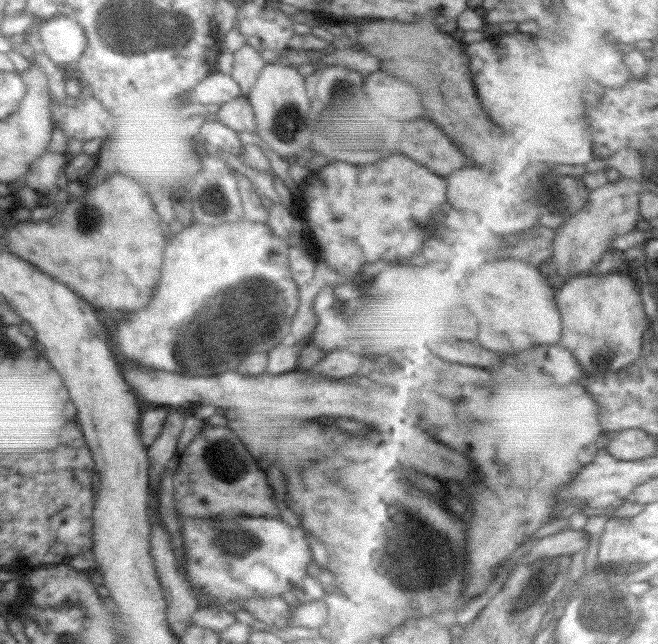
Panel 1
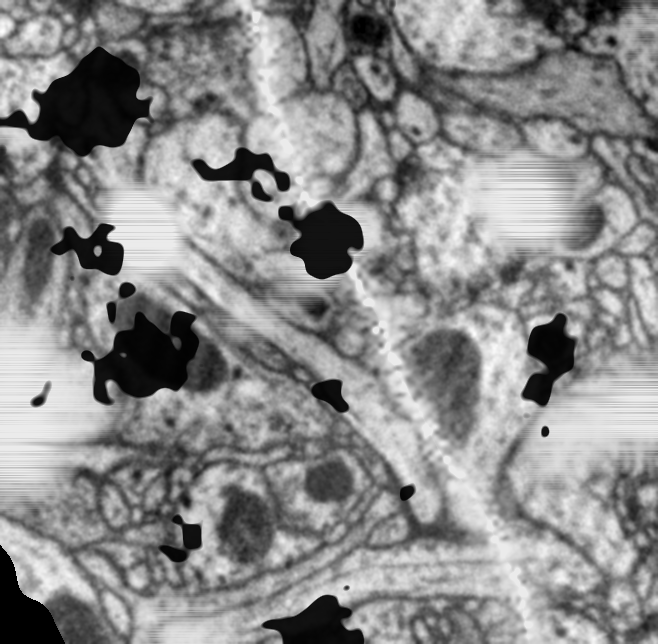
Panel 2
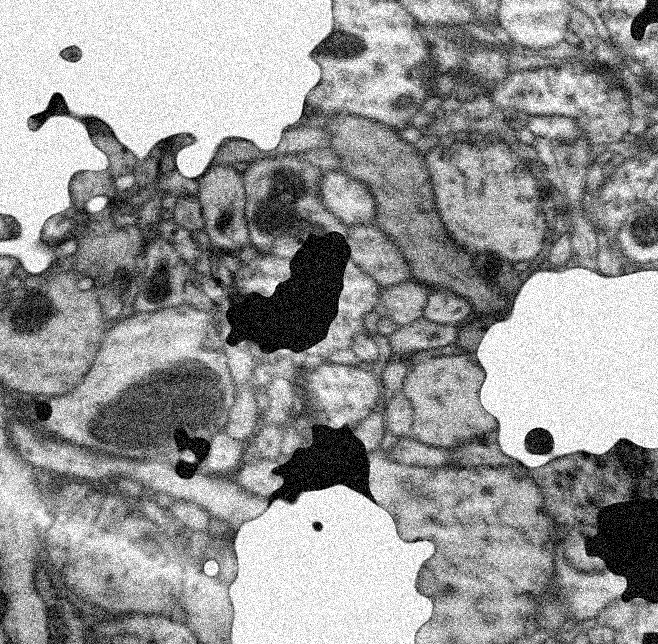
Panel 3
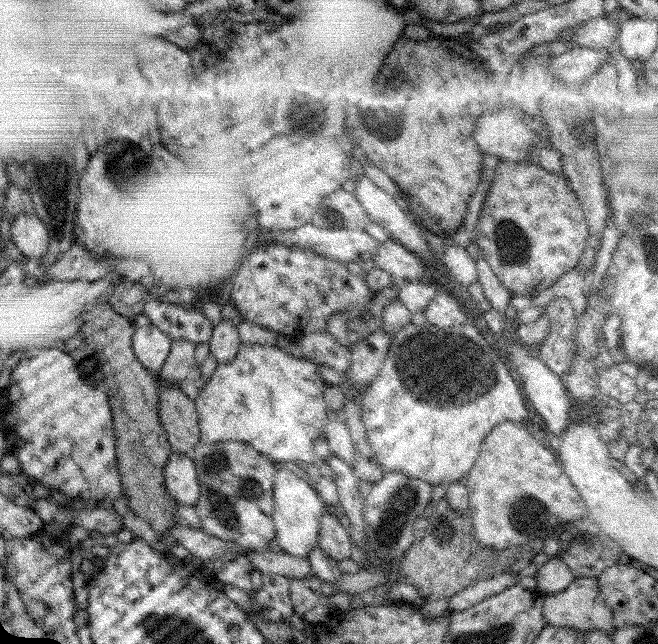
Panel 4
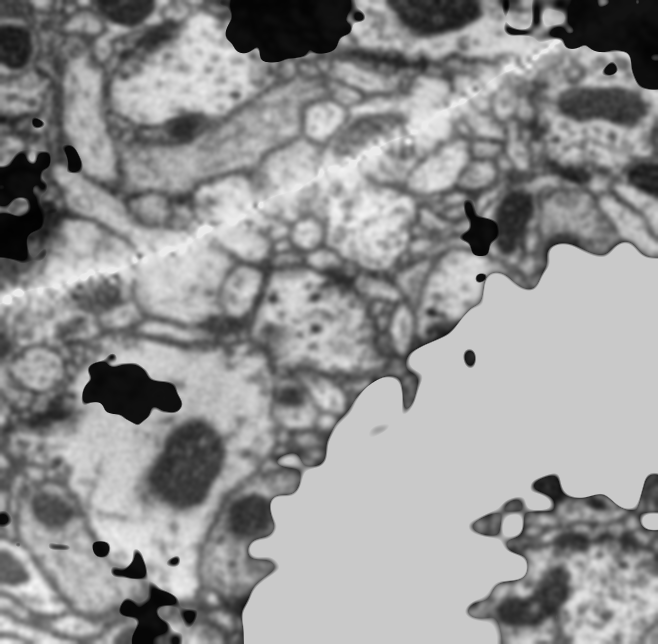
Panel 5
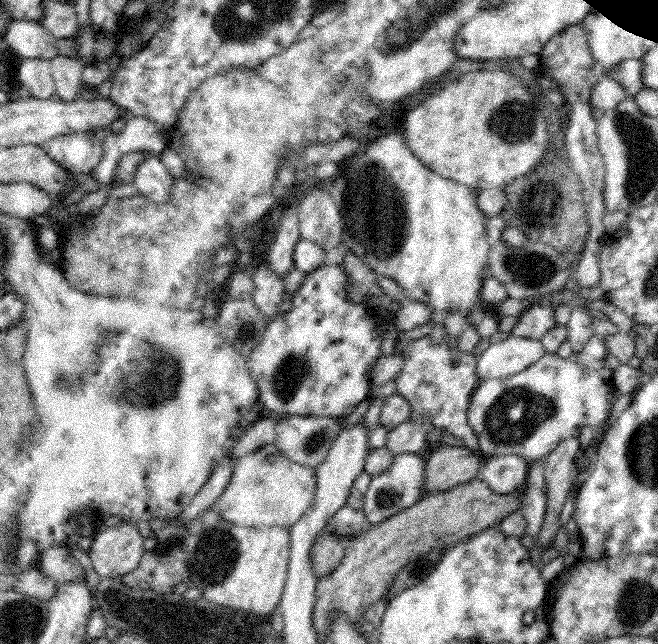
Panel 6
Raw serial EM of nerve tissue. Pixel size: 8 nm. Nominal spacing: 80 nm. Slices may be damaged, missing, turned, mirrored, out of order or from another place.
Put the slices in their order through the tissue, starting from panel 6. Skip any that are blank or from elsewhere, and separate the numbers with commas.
6, 5, 4, 3, 1, 2

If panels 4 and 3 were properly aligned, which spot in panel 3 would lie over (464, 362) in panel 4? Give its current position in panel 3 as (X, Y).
(142, 423)

